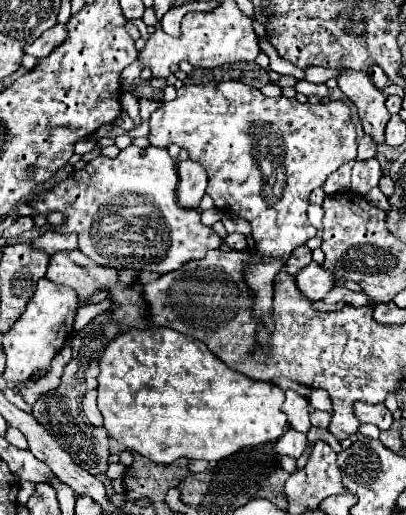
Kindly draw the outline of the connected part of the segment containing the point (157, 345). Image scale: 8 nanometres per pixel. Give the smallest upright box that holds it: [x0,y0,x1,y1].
[99,327,287,463]

